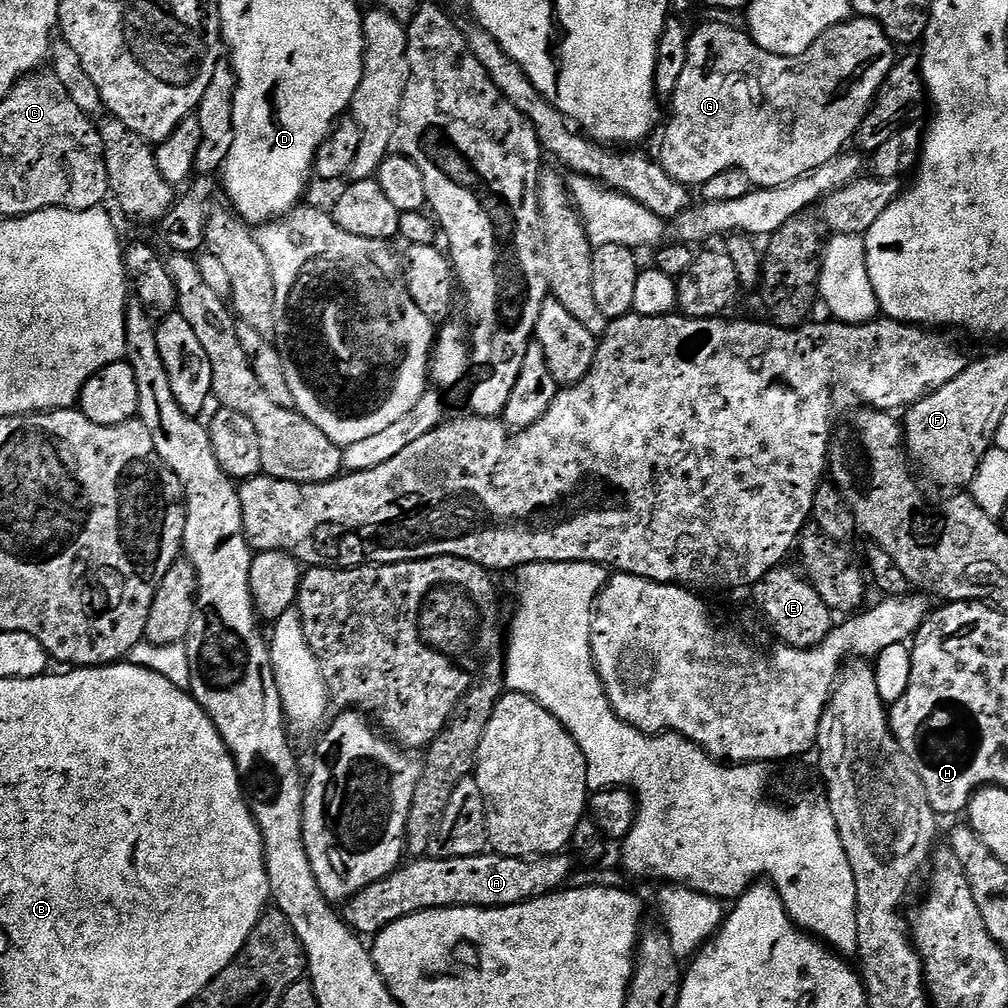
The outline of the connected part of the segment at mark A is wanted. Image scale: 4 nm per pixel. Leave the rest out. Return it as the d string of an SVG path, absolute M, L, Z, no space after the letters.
M489 850L466 858L442 858L429 855L427 858L412 858L401 863L400 867L386 878L364 888L363 892L358 893L343 905L342 915L344 921L361 937L375 938L382 930L386 930L386 926L415 912L425 912L431 908L505 908L514 906L527 900L537 900L540 896L548 896L551 892L561 891L571 881L568 880L571 876L572 860L568 854L525 858L502 856L498 852Z

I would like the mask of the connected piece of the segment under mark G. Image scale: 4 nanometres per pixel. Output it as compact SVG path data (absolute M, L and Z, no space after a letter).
M853 18L842 22L838 26L826 30L826 34L822 34L822 38L818 38L818 42L814 42L814 46L810 46L810 50L806 50L806 54L797 56L770 54L758 47L747 31L740 29L739 32L738 29L732 28L731 23L707 23L702 25L697 32L693 31L688 37L686 67L682 69L682 78L678 78L675 94L670 97L672 117L669 118L668 125L664 128L664 141L661 142L660 153L658 153L660 165L664 167L666 174L670 174L670 178L674 178L679 184L685 186L693 186L692 184L703 186L706 182L710 182L710 178L714 178L714 174L722 174L722 170L731 168L742 170L756 188L777 188L786 182L794 182L794 178L811 176L814 170L818 170L818 166L830 162L847 149L844 147L847 146L848 140L850 144L850 141L859 132L860 124L871 109L873 101L879 93L879 88L898 59L898 52L892 39L885 34L877 20Z

